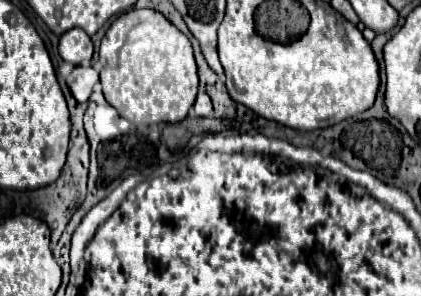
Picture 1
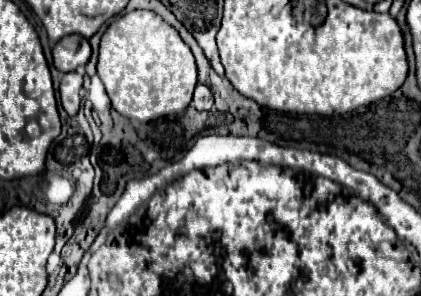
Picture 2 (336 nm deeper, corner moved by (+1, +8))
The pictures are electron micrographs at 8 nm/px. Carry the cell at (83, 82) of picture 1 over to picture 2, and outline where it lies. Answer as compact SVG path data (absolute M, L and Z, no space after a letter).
M76 72L64 74L60 82L60 102L62 102L62 108L68 112L68 116L78 114L78 108L82 102L80 90L82 90L82 76Z

